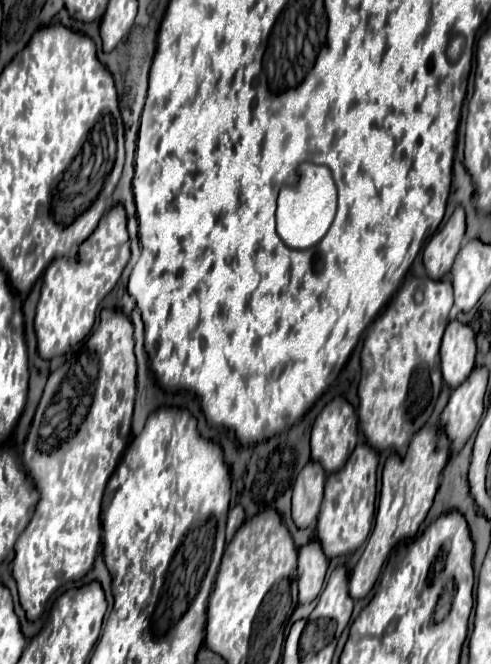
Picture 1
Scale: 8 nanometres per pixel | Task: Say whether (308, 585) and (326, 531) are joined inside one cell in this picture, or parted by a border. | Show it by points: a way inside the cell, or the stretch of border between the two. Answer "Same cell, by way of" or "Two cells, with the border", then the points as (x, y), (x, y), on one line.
Two cells, with the border (316, 539), (320, 542), (320, 545), (322, 546), (322, 549), (324, 550), (326, 557), (329, 559)

